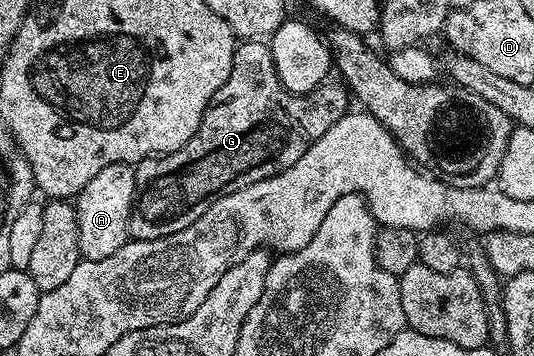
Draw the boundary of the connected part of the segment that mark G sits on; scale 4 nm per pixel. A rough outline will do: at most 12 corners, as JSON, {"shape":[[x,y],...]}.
{"shape":[[242,40],[191,139],[136,162],[130,238],[294,165],[348,88],[289,93]]}

